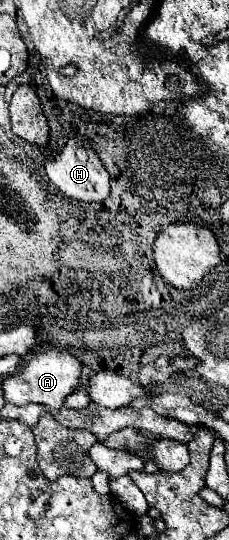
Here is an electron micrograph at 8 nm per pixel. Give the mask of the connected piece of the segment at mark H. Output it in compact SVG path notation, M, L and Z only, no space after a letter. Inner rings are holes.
M70 136L64 150L52 162L46 162L46 176L70 198L84 202L104 202L110 194L110 176L94 148L80 136Z

